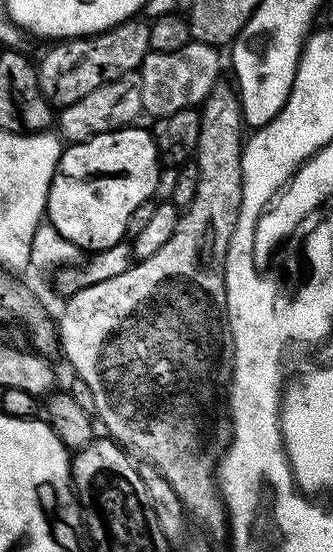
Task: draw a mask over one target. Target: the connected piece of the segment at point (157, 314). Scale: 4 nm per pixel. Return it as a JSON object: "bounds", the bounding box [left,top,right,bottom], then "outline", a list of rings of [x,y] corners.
{"bounds":[58,85,246,535],"outline":[[[217,85],[212,88],[208,98],[199,108],[200,128],[198,129],[198,149],[194,156],[196,168],[196,192],[192,198],[192,204],[177,218],[174,233],[170,233],[170,241],[158,249],[150,257],[133,262],[126,269],[126,273],[118,273],[118,277],[110,277],[106,281],[98,281],[78,293],[67,296],[64,312],[58,319],[58,347],[64,350],[68,363],[73,367],[75,378],[81,379],[90,387],[96,406],[95,418],[104,422],[104,427],[109,436],[115,439],[121,447],[129,452],[138,454],[144,458],[145,464],[151,465],[159,475],[166,477],[170,489],[180,498],[185,512],[204,531],[212,535],[225,534],[228,522],[228,513],[224,500],[220,497],[218,486],[218,464],[230,442],[228,435],[228,422],[230,416],[226,406],[228,384],[232,382],[232,330],[228,320],[228,302],[226,301],[226,280],[224,279],[224,266],[226,265],[226,253],[230,249],[230,241],[234,237],[234,229],[238,225],[238,213],[242,205],[242,161],[240,153],[242,140],[246,135],[244,113],[240,110],[240,96],[231,86]]]}

